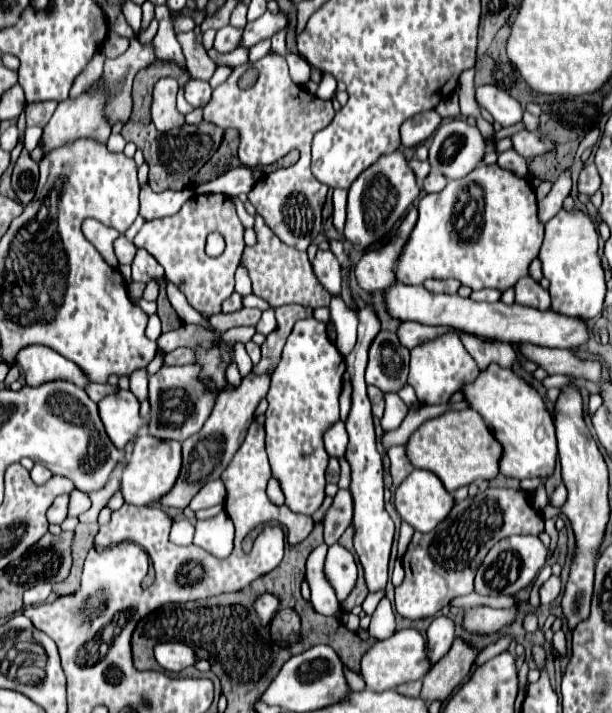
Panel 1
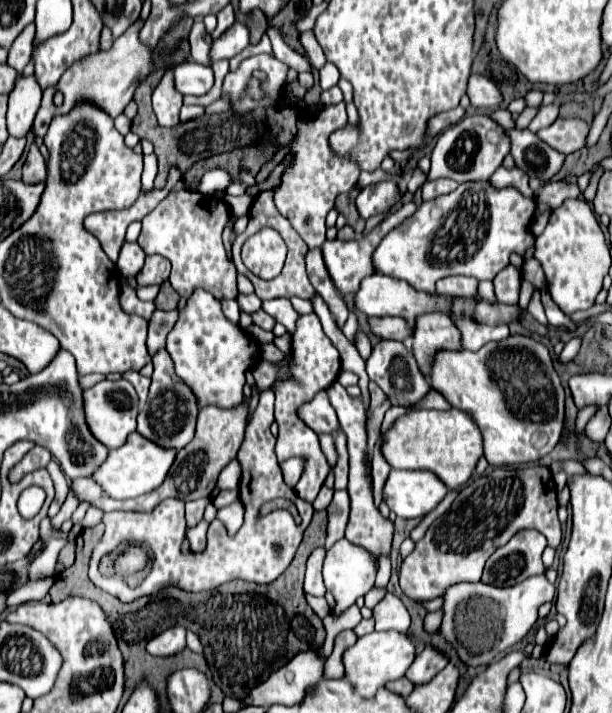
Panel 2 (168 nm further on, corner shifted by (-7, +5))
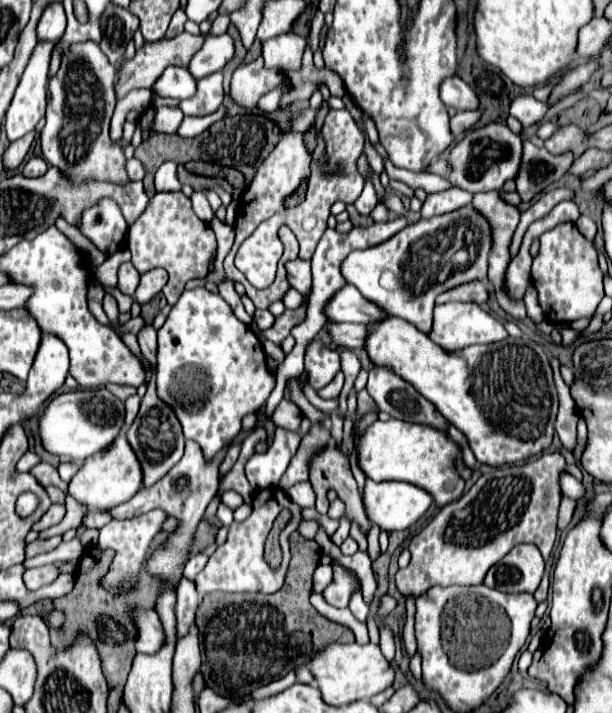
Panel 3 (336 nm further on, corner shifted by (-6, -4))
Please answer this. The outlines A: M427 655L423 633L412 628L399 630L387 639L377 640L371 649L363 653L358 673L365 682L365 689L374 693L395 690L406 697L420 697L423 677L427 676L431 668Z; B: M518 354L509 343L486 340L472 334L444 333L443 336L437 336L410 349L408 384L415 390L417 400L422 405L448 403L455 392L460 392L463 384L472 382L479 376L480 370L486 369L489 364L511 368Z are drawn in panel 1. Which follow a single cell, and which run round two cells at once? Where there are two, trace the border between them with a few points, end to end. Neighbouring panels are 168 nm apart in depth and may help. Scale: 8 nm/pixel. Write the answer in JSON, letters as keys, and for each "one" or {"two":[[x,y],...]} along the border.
{"A":{"two":[[421,680],[416,679],[402,682],[393,689]]},"B":{"two":[[461,335],[463,347],[479,370]]}}

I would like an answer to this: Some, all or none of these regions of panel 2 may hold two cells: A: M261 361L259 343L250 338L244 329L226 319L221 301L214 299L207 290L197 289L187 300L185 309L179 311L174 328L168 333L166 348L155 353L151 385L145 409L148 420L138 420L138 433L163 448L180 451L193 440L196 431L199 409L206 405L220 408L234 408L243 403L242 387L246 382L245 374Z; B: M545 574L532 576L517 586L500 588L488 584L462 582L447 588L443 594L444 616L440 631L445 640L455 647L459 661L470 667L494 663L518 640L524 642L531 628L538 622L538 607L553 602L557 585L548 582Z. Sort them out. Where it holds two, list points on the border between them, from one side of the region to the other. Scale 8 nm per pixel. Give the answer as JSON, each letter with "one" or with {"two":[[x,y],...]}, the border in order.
{"A":{"two":[[164,349],[169,353],[173,361],[175,373],[197,398],[199,408]]},"B":"one"}

